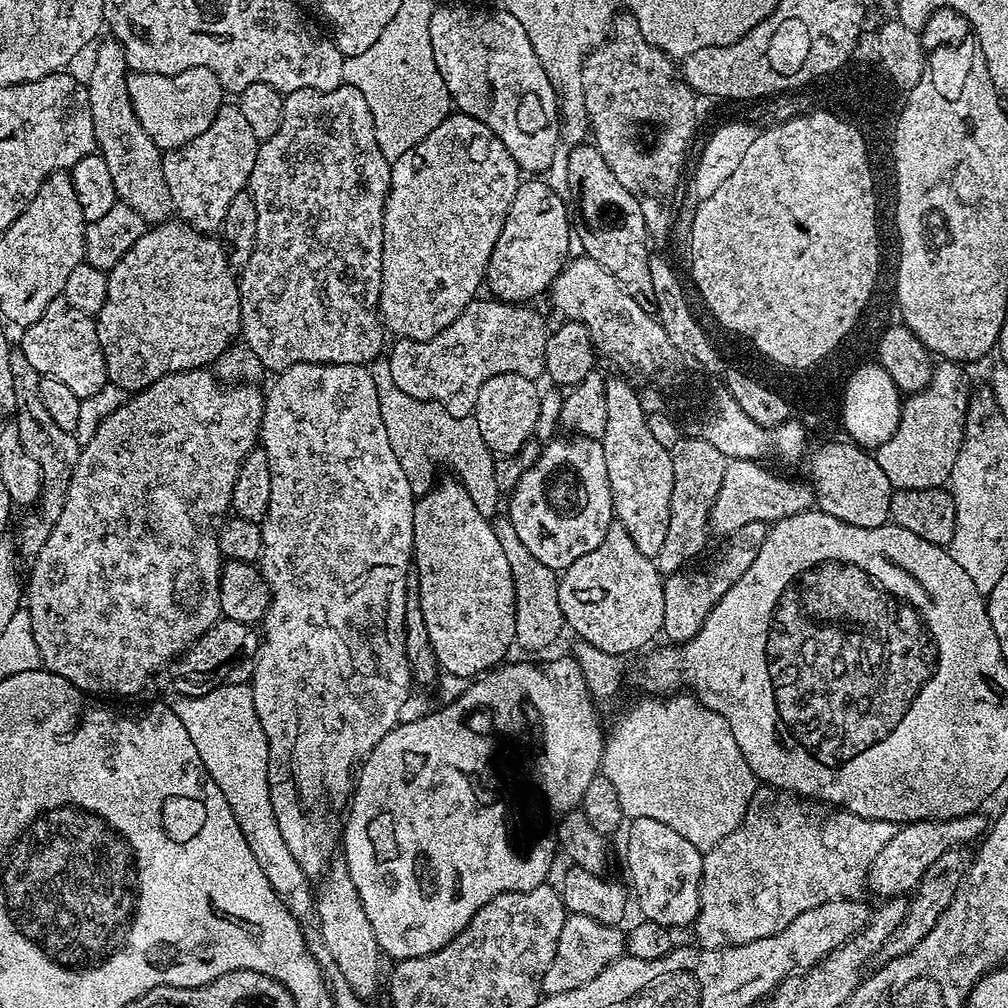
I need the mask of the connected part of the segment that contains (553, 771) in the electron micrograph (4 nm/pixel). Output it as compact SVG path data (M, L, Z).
M565 654L550 661L548 665L507 664L497 666L473 679L469 683L472 685L445 708L440 708L429 716L420 716L417 720L405 719L397 724L359 765L350 807L342 824L342 859L348 865L348 873L354 882L354 890L358 890L358 898L362 898L362 910L366 910L366 918L370 918L370 926L374 930L374 938L380 951L385 957L393 956L393 961L409 960L412 956L437 952L468 925L474 913L482 910L482 906L486 906L486 902L490 902L498 894L528 892L545 883L549 879L548 871L552 868L552 859L558 856L557 833L552 829L581 803L591 779L601 771L606 732L596 724L580 724L580 708L586 707L588 700L590 701L588 684L584 680L580 663L571 655Z

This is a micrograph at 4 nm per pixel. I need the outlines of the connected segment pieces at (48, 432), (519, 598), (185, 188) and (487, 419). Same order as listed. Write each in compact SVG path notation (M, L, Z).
M18 350L10 354L10 378L14 386L16 411L14 423L18 430L18 438L22 438L22 446L34 462L38 462L38 470L42 474L44 485L40 488L40 499L36 501L34 510L29 516L20 520L20 536L18 535L18 552L21 557L34 558L46 546L46 538L50 538L50 530L58 522L62 514L62 506L66 506L66 498L70 490L70 478L74 474L74 466L78 466L81 445L75 435L61 430L54 423L54 418L42 406L42 394L39 393L40 372L30 366L28 359Z
M498 512L491 517L491 529L501 543L502 554L506 555L506 560L510 563L512 581L515 584L515 643L524 650L542 650L556 641L566 626L557 596L557 571L534 558L530 550L526 549L507 513Z
M221 103L214 122L210 122L198 138L180 148L165 151L162 156L162 174L170 190L175 215L205 234L223 229L226 210L230 202L234 202L234 194L247 189L256 161L258 141L240 107L228 103Z
M513 372L498 374L490 378L478 390L478 402L474 419L486 446L493 453L516 452L532 436L540 420L540 396L531 379Z

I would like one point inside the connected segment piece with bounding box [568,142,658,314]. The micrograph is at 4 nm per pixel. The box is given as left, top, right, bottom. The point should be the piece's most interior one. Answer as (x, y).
(610, 225)

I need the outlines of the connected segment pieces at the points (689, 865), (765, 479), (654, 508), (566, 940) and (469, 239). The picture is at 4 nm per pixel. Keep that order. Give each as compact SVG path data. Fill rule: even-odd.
M638 817L627 825L628 876L632 879L634 904L640 907L640 916L653 920L671 930L695 925L700 909L700 879L704 857L678 830L670 830L666 822Z
M729 460L726 475L722 478L722 487L718 489L718 498L714 498L714 506L708 519L709 529L723 538L744 526L751 520L775 522L793 516L799 512L807 512L813 507L814 493L811 483L791 480L788 476L779 476L767 468L767 463L758 460Z
M609 379L605 394L607 419L602 443L612 491L612 511L638 550L655 558L662 550L662 542L666 542L666 529L670 526L670 493L674 491L672 453L650 434L646 407L626 381Z
M569 915L562 926L562 934L558 937L558 950L554 950L554 962L544 975L544 996L566 994L566 990L574 990L578 986L586 986L590 978L598 978L606 966L625 955L625 933L615 924L603 924L594 918Z
M463 114L448 115L418 146L406 150L391 165L392 181L384 207L380 314L385 329L391 335L393 332L393 337L429 340L450 326L464 307L477 299L476 291L482 288L488 275L494 242L502 234L506 214L522 183L522 169L490 126Z

